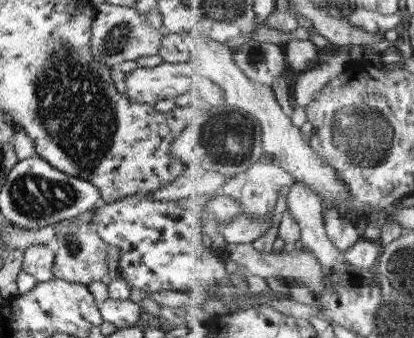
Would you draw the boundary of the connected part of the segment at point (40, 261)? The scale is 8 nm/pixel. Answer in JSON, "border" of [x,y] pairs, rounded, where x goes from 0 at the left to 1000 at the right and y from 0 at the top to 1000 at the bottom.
{"border":[[[72,725],[53,743],[51,805],[77,814],[89,834],[109,834],[128,820],[126,778],[130,740],[121,725]]]}

